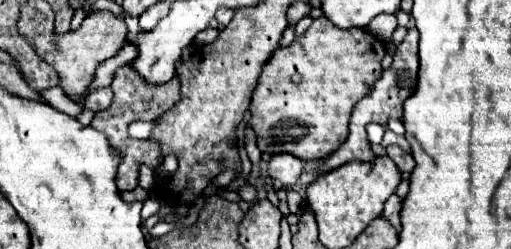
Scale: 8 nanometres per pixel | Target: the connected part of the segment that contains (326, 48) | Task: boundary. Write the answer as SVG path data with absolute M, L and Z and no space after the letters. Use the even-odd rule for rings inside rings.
M316 18L304 36L288 48L278 48L262 68L248 122L256 132L258 148L270 154L290 152L304 162L330 156L348 138L348 120L356 102L380 78L384 54L386 44L368 30L340 30L328 18ZM280 126L284 134L290 134L288 140L276 136Z

